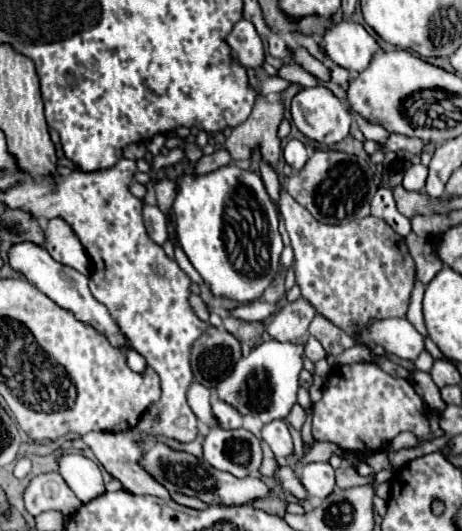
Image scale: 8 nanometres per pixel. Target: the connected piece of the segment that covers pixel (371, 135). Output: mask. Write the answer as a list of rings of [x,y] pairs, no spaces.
[[[353,113],[355,121],[359,123],[359,129],[361,129],[367,140],[373,140],[378,143],[383,143],[389,137],[390,133],[387,129],[383,129],[381,125],[375,125],[375,123],[369,123],[367,119],[363,119],[361,115]]]

